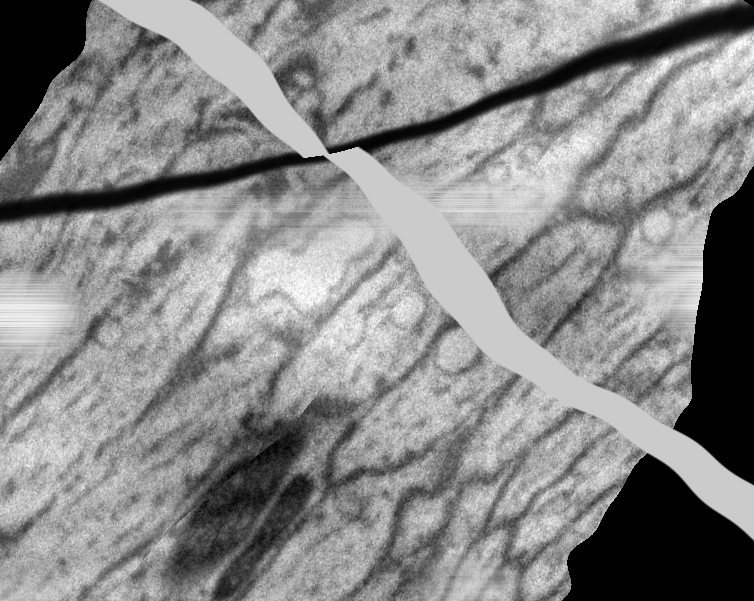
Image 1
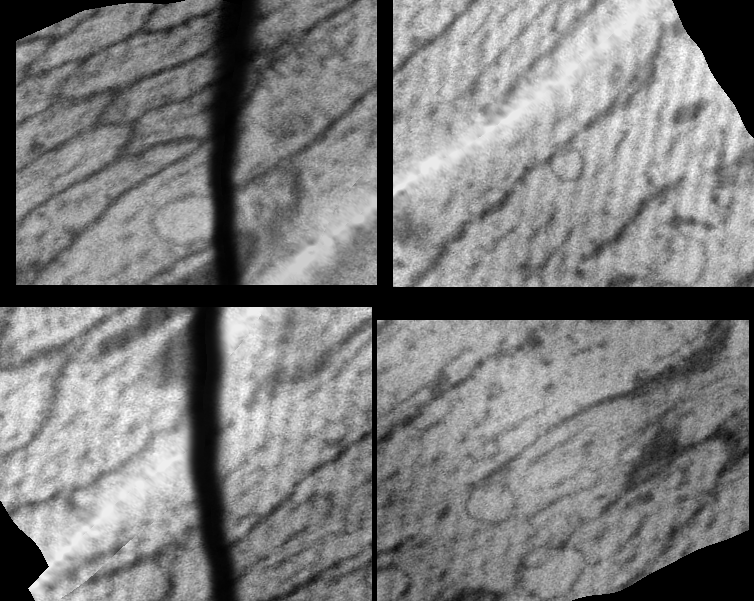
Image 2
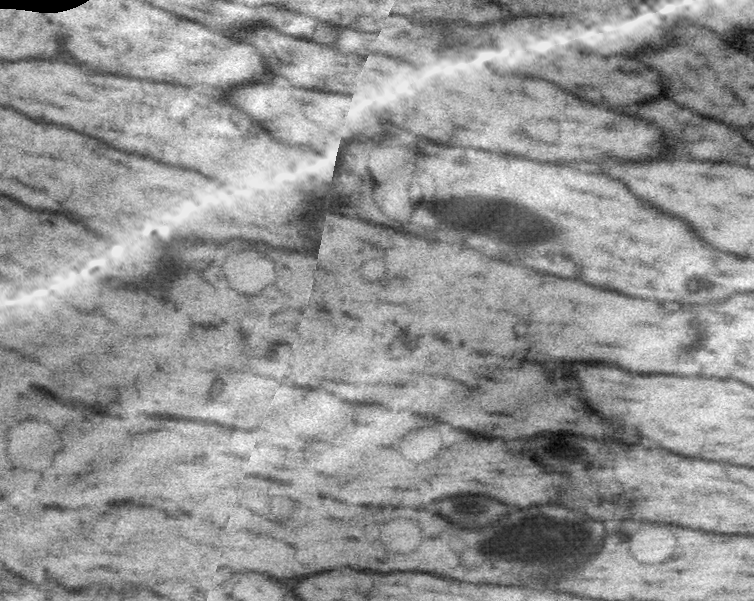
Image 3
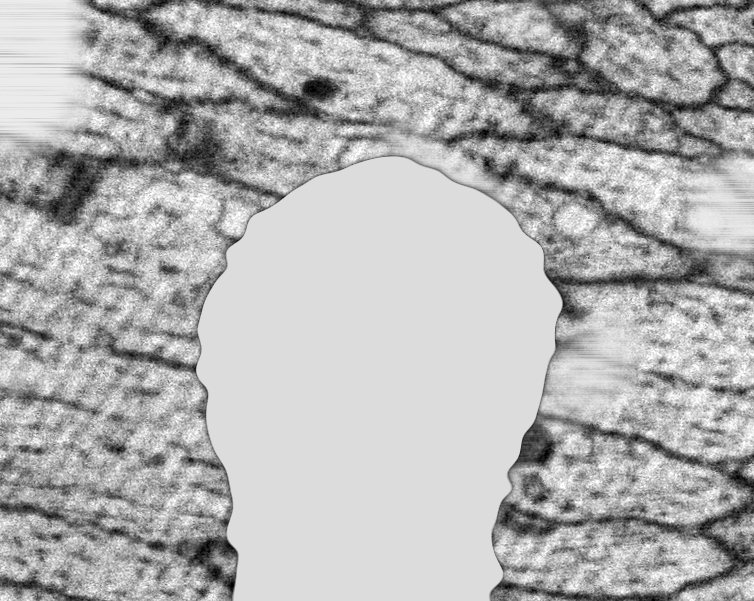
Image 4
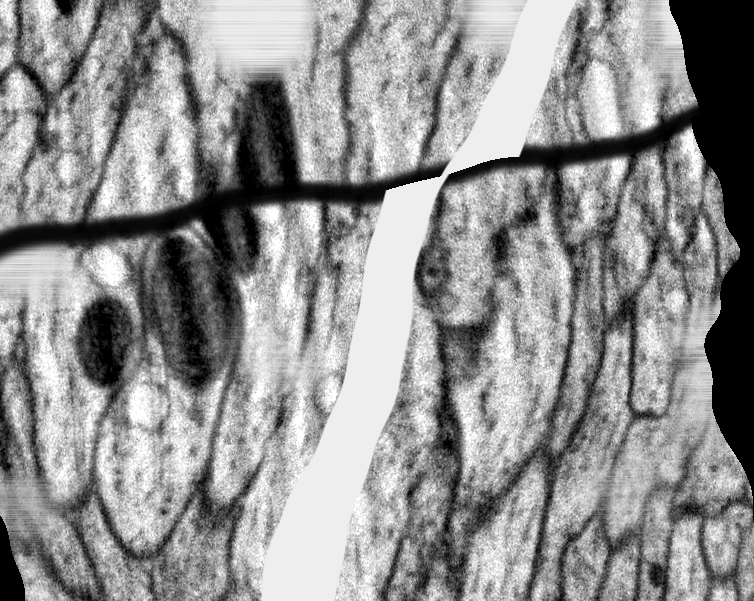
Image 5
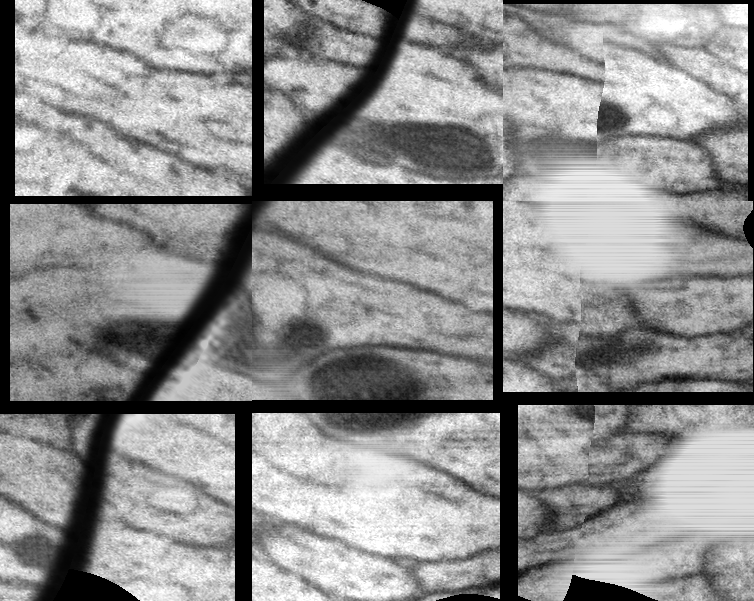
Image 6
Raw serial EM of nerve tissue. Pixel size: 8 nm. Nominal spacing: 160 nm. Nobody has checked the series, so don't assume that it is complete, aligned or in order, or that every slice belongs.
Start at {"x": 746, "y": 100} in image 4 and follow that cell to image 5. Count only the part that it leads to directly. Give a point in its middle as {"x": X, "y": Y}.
{"x": 584, "y": 562}

